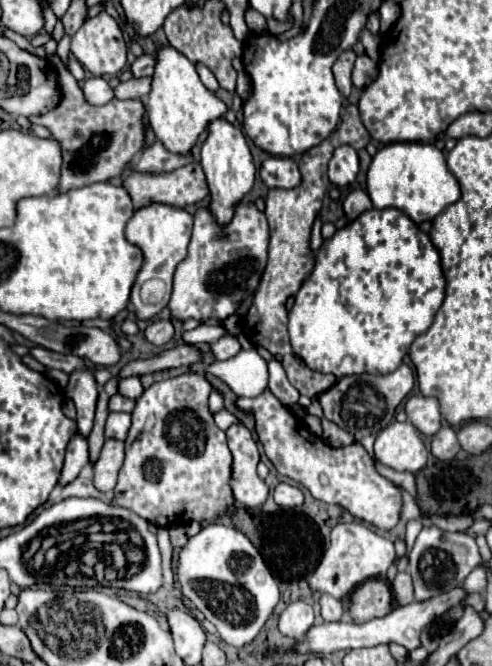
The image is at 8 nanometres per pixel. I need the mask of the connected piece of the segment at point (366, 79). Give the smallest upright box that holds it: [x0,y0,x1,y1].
[352,54,378,88]

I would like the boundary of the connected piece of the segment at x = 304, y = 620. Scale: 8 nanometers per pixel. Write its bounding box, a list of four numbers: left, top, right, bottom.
[280,602,314,638]

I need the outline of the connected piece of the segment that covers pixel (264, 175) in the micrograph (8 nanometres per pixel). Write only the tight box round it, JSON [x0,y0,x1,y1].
[260,156,300,188]

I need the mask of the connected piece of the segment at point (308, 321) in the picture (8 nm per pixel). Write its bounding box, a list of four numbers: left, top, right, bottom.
[288,208,446,378]

